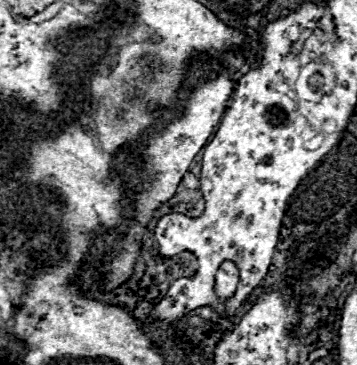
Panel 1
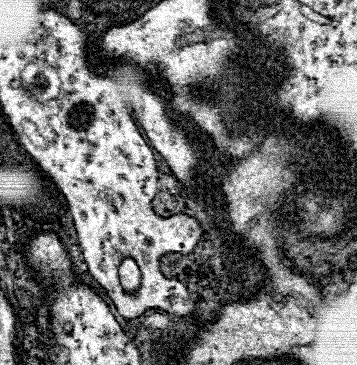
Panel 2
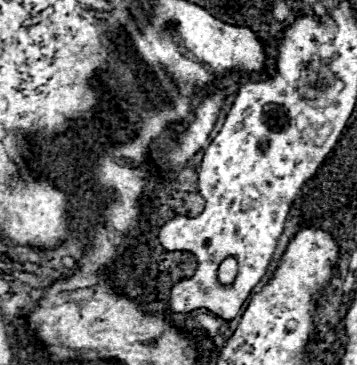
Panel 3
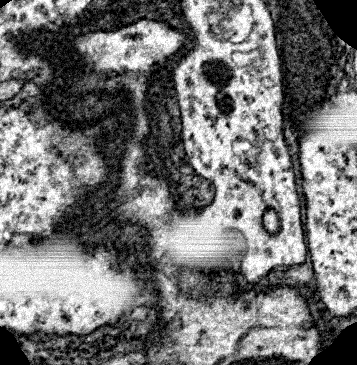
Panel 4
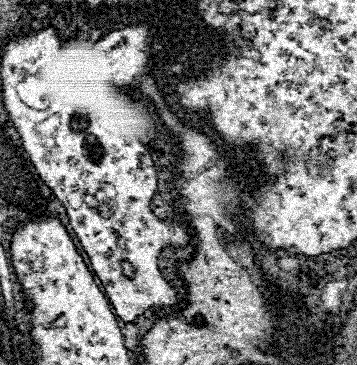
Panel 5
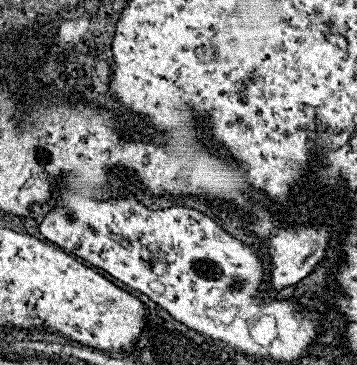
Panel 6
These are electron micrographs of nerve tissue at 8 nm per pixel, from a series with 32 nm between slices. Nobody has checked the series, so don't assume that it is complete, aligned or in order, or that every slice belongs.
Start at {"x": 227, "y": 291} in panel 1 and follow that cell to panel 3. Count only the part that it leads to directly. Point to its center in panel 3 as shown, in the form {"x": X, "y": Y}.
{"x": 227, "y": 273}

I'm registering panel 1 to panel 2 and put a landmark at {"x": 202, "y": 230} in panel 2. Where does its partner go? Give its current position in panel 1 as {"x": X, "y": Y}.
{"x": 154, "y": 230}

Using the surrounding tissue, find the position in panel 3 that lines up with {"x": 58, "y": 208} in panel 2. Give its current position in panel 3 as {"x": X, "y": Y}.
{"x": 298, "y": 208}

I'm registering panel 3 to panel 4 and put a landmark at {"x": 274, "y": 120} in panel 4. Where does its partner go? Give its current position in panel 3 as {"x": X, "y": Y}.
{"x": 292, "y": 191}

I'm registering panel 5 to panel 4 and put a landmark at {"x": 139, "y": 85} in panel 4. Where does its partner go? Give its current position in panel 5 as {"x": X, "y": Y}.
{"x": 149, "y": 81}

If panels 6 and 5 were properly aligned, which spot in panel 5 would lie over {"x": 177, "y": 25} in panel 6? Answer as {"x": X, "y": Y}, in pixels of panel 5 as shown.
{"x": 335, "y": 191}

